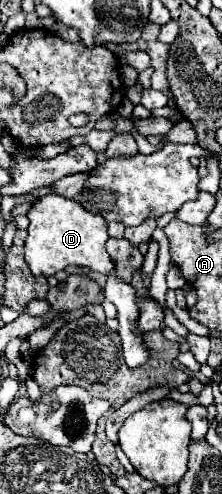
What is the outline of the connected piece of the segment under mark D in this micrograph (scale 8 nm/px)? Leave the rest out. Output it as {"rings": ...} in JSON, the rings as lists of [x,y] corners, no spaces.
{"rings":[[[58,194],[42,196],[28,212],[30,226],[24,244],[24,258],[34,276],[50,278],[66,266],[86,266],[94,272],[108,274],[114,266],[106,252],[106,220],[88,212],[82,204]]]}

